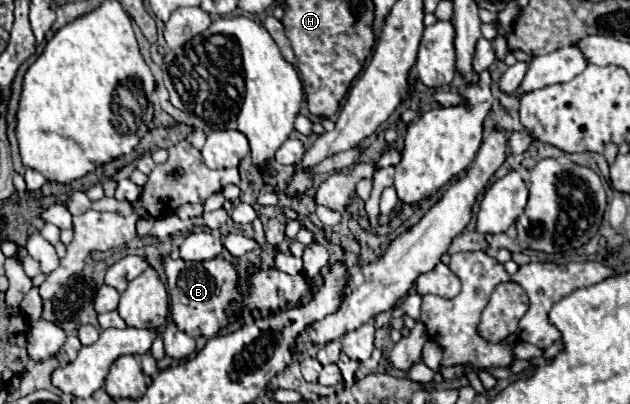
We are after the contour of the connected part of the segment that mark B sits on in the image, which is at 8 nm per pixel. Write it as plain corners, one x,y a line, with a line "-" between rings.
222,257
210,261
184,261
184,259
162,259
166,279
168,279
168,295
170,295
170,311
174,323
180,331
188,333
190,337
214,337
222,327
226,327
232,317
228,315
226,307
232,299
240,299
238,293
238,271
232,263

